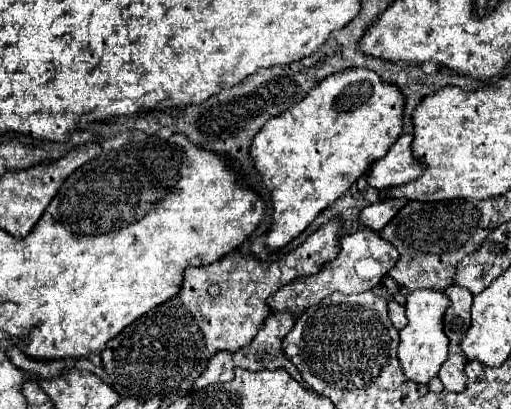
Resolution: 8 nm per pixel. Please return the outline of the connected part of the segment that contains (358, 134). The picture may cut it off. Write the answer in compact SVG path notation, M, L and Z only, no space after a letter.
M353 68L325 78L303 98L303 102L289 108L285 114L271 118L263 126L263 130L257 132L257 136L251 142L249 156L273 204L271 226L265 238L265 248L269 252L285 248L327 206L341 198L353 186L353 182L371 168L375 160L387 154L391 144L401 134L403 104L405 102L397 86L381 82L381 78L371 70Z

